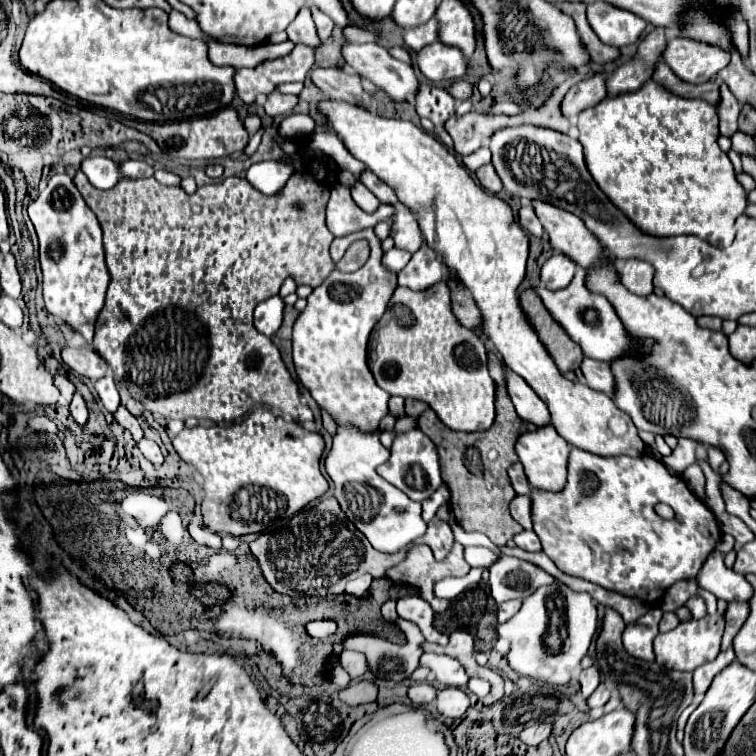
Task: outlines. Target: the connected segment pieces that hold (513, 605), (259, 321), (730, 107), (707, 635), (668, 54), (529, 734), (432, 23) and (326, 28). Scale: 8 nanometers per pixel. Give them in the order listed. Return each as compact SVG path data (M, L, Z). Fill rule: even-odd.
M515 600L501 604L501 606L497 608L497 620L499 620L501 624L507 622L507 620L511 620L511 618L519 612L519 608L521 608L521 602L515 602Z
M273 296L265 302L261 302L257 308L255 308L255 328L265 334L265 336L273 336L279 326L281 326L281 320L283 320L283 300L279 296Z
M723 82L719 84L719 92L721 92L721 102L717 102L719 130L723 136L733 136L737 132L737 118L739 118L741 106Z
M705 616L701 620L681 622L677 628L673 628L665 634L657 634L657 638L653 640L653 648L655 648L655 656L657 656L655 662L669 670L693 672L697 666L715 660L715 656L719 654L723 626L725 626L723 616Z
M689 38L669 40L661 58L683 82L689 84L707 82L713 74L729 64L729 54L721 48Z
M532 720L527 723L524 730L518 735L518 738L528 746L536 746L548 739L552 732L552 724L542 720Z
M429 20L427 24L423 26L417 26L417 28L409 28L403 32L403 40L405 40L405 46L413 52L421 50L423 46L427 44L433 44L437 40L437 20Z
M307 6L311 12L313 12L313 20L315 20L315 26L317 26L317 32L319 32L319 38L325 40L331 36L331 30L333 30L333 20L329 16L325 16L319 8L313 8L313 6Z

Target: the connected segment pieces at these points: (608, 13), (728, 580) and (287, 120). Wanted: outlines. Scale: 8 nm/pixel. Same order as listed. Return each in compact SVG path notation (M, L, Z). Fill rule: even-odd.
M607 2L589 4L587 20L595 34L601 38L601 42L617 48L635 44L647 26L647 22L641 16L611 6Z
M713 552L707 562L703 564L701 572L697 574L697 582L701 588L709 590L717 598L723 598L727 602L733 600L749 600L753 594L751 584L745 580L743 574L733 572L723 564L723 556L719 552Z
M291 114L285 116L279 124L279 134L285 138L297 138L297 136L307 136L313 134L315 122L307 114Z

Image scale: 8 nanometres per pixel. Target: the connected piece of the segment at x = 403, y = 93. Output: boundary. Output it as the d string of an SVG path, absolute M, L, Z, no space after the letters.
M345 44L343 46L343 56L345 62L365 80L369 80L371 84L375 84L379 90L383 90L393 102L407 102L409 94L417 94L419 92L419 80L413 72L413 68L407 62L401 62L397 58L393 58L383 46L379 44Z

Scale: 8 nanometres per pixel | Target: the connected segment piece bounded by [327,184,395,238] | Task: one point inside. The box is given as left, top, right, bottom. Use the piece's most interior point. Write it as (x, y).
(344, 216)

